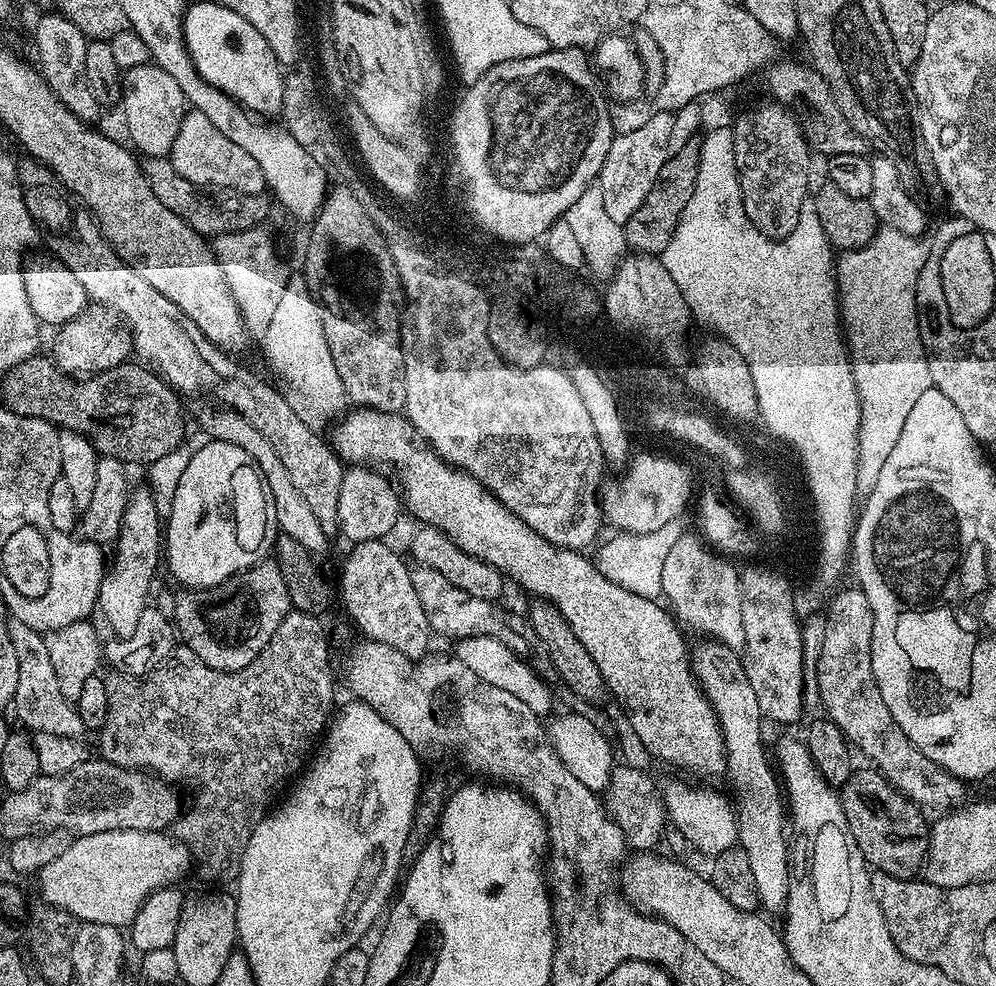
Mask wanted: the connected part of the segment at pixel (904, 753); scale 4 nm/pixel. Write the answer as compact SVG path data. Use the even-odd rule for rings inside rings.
M859 586L851 587L841 587L828 604L828 616L824 620L825 642L822 643L817 670L819 703L824 703L827 719L840 727L849 745L868 759L865 761L875 765L907 800L912 800L929 813L953 811L965 803L965 781L930 762L930 758L926 758L926 754L922 754L922 750L902 734L902 726L894 722L894 714L890 714L886 702L882 702L872 665L874 614L870 602L866 602L864 591Z

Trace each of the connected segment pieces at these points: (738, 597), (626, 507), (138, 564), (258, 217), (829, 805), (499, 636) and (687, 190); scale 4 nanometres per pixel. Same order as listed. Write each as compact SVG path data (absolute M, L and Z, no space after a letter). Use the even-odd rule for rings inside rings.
M686 532L680 536L663 563L663 599L689 633L697 632L700 638L711 638L733 650L743 649L746 630L742 626L744 599L740 593L740 572L731 559L717 554L701 537L693 534Z
M648 452L635 453L624 470L620 480L607 479L599 493L601 515L617 531L630 534L653 532L679 519L689 500L691 503L694 494L692 476L684 465L672 458Z
M147 487L129 491L128 509L122 518L122 528L114 541L116 553L110 556L100 593L96 599L98 616L108 623L113 637L134 634L142 610L149 607L148 591L156 576L156 567L162 564L162 514Z
M150 156L143 161L144 177L150 182L150 190L166 210L178 214L186 226L190 226L196 233L205 238L224 236L228 232L246 232L250 228L263 225L263 220L268 216L269 197L264 194L228 194L224 205L215 204L211 195L205 194L196 185L191 184L178 170L174 170L168 156Z
M803 739L778 741L774 760L790 805L790 840L812 840L816 834L824 834L828 830L844 830L848 823L837 789L828 784L826 778L822 778L818 766L814 766L814 758L810 758L807 743Z
M421 568L411 569L414 591L418 593L418 602L422 602L422 611L426 614L426 622L433 633L440 636L452 636L451 638L463 638L466 636L489 636L495 640L501 640L507 648L511 648L517 654L526 654L532 648L533 631L529 622L523 615L507 616L499 607L499 603L482 598L474 598L466 594L466 590L458 590L438 570Z
M699 135L692 136L686 146L682 146L682 150L669 155L666 166L662 166L662 174L654 182L650 194L646 194L642 206L638 206L638 210L634 210L634 215L622 226L625 245L633 253L659 257L666 250L666 246L670 246L670 238L674 238L674 230L678 230L682 210L686 210L686 202L690 202L690 194L694 194L694 182L698 178L700 142Z

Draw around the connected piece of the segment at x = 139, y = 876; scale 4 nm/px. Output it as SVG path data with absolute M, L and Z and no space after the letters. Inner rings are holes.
M106 830L102 834L75 837L50 862L42 866L38 873L40 879L40 896L45 905L59 911L66 912L74 917L77 922L86 924L101 924L114 926L121 930L127 929L138 914L148 896L154 894L159 888L175 885L188 872L188 867L193 867L192 853L185 844L181 844L175 835L167 831L143 832L142 830Z

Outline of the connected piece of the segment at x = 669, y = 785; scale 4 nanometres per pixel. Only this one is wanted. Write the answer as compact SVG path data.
M668 780L662 784L664 811L667 819L684 835L684 840L692 848L697 848L705 858L722 854L722 850L737 847L740 826L737 813L727 800L708 788L691 788L680 780Z

